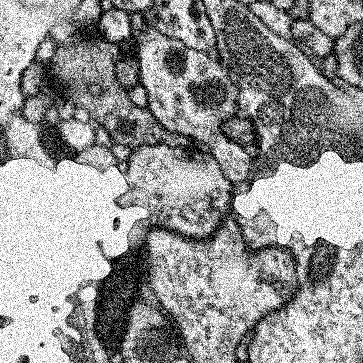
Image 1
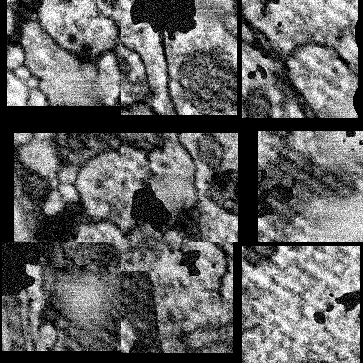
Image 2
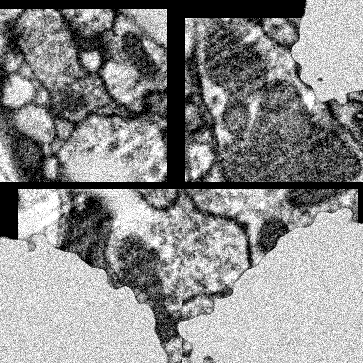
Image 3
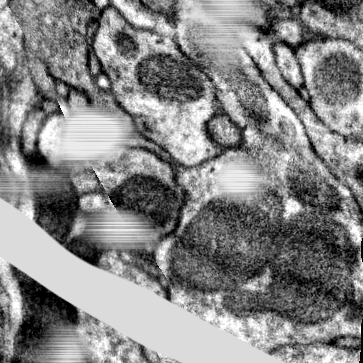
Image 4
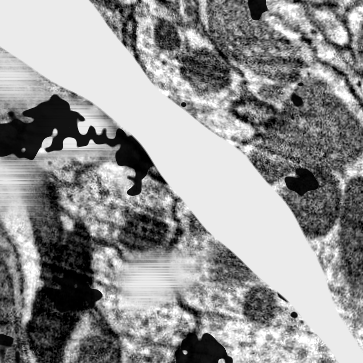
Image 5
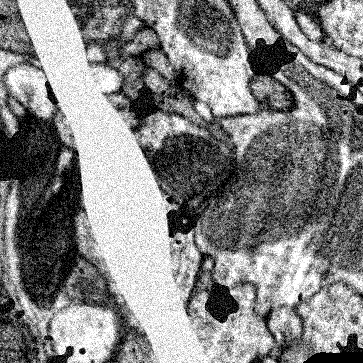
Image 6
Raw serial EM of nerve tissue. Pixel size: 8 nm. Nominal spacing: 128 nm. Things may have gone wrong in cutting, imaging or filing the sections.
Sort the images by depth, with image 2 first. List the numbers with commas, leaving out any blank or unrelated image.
2, 3, 1, 5, 4, 6

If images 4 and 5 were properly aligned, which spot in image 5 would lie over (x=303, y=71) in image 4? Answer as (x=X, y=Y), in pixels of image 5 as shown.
(x=352, y=41)

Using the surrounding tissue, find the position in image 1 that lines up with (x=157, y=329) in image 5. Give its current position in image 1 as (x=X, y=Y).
(x=226, y=314)

